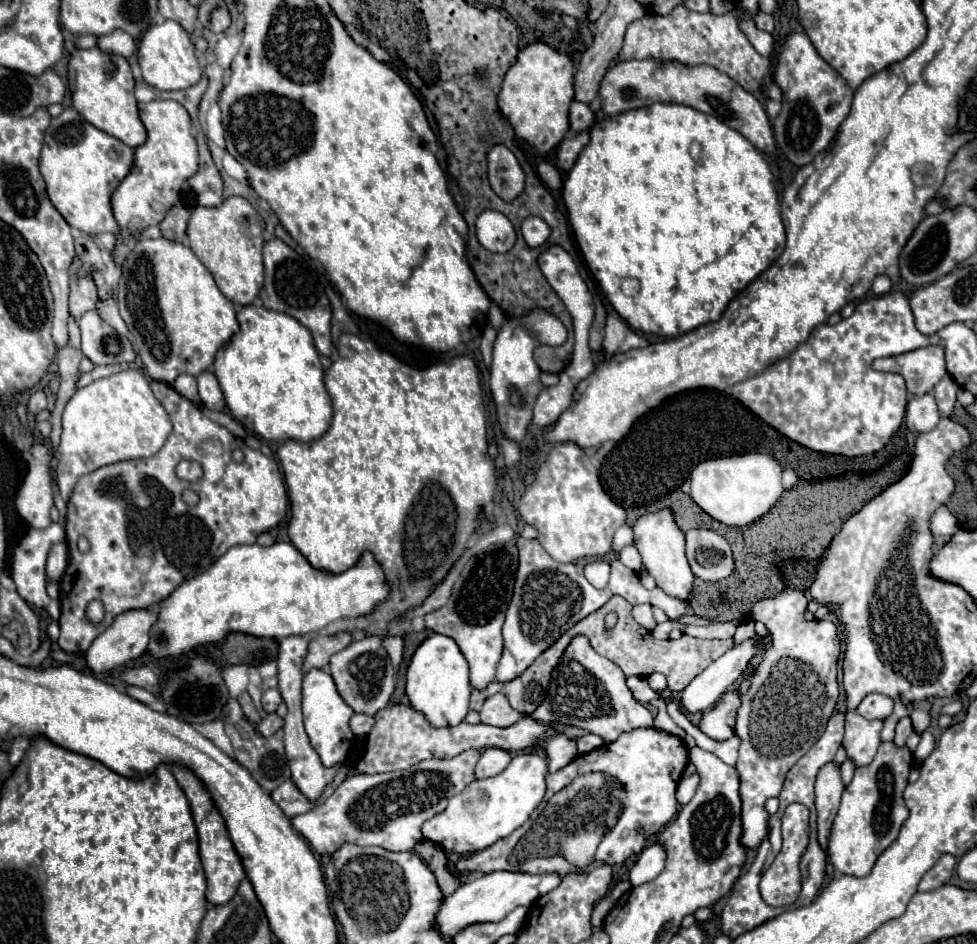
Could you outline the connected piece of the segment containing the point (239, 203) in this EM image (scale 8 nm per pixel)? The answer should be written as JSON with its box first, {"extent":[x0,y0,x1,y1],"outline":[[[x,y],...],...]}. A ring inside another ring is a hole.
{"extent":[188,196,264,306],"outline":[[[232,196],[216,208],[194,208],[188,222],[188,240],[200,262],[212,272],[222,294],[234,304],[248,306],[258,296],[264,282],[262,244],[264,220],[246,198]]]}

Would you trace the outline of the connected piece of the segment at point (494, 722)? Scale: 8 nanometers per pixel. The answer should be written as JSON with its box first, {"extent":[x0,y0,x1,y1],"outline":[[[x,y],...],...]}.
{"extent":[480,694,526,728],"outline":[[[496,694],[488,698],[480,710],[482,724],[490,724],[496,728],[508,728],[516,724],[520,718],[526,718],[526,714],[520,714],[518,710],[512,710],[508,704],[508,698],[504,694]]]}

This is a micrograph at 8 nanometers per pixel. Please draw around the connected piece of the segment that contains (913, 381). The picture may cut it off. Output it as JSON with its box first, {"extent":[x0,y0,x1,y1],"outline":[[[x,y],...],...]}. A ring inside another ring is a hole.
{"extent":[874,346,946,396],"outline":[[[924,346],[906,354],[878,358],[874,370],[898,372],[906,380],[906,388],[914,396],[932,392],[932,388],[946,374],[944,350],[940,346]]]}

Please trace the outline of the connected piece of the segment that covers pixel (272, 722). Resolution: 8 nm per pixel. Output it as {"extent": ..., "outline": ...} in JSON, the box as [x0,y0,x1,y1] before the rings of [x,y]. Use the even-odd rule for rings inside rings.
{"extent":[256,714,284,736],"outline":[[[268,714],[256,728],[262,736],[272,736],[274,732],[278,732],[284,726],[284,720],[278,714]]]}

